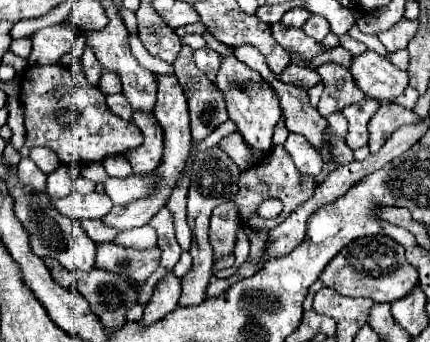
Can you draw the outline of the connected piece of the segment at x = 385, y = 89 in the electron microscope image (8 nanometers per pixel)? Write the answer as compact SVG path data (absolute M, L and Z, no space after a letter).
M370 50L352 58L350 72L362 92L384 102L398 98L408 86L408 74L404 70L396 68L386 56Z

